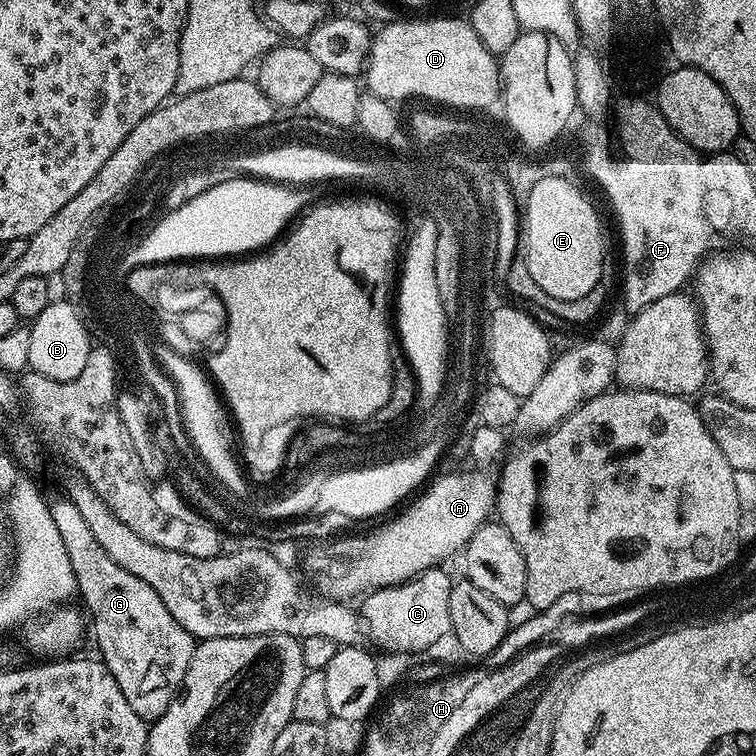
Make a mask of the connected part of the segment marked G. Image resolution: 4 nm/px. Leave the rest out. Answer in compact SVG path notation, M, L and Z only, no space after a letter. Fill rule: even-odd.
M59 498L60 500L52 500L48 505L50 510L50 518L54 518L54 526L58 526L58 534L62 537L62 543L66 546L66 554L70 557L70 567L74 570L74 578L76 579L76 586L78 589L79 599L84 599L83 607L86 609L87 615L90 617L90 632L96 635L96 644L100 647L98 652L99 659L104 661L104 665L110 670L110 674L114 674L114 682L118 682L118 687L122 690L122 695L125 696L126 702L130 702L130 707L133 708L134 714L138 714L138 718L142 718L145 722L151 722L162 718L162 714L166 714L166 710L170 706L170 702L175 700L179 691L180 685L183 684L186 678L186 670L190 666L190 658L194 654L197 641L174 620L174 615L170 614L166 605L159 598L158 594L151 589L140 578L136 578L130 571L124 570L122 566L118 566L110 554L106 554L106 550L102 550L102 546L98 546L98 542L94 542L94 533L88 529L88 525L82 518L82 514L78 511L78 506L74 506L74 502L70 502L66 498Z

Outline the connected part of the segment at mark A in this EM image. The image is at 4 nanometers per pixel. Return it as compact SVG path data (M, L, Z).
M476 471L480 472L440 476L427 485L428 493L413 508L406 509L385 528L349 540L336 538L328 544L333 543L329 548L318 549L308 560L315 591L330 600L348 602L351 596L360 598L379 588L404 584L419 572L443 565L443 560L450 559L455 552L457 555L496 507L497 481L484 473L487 471Z

